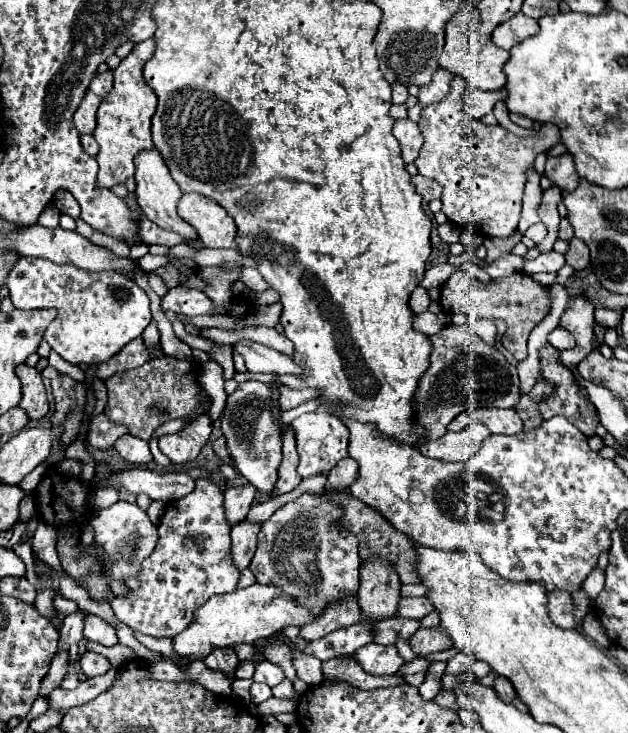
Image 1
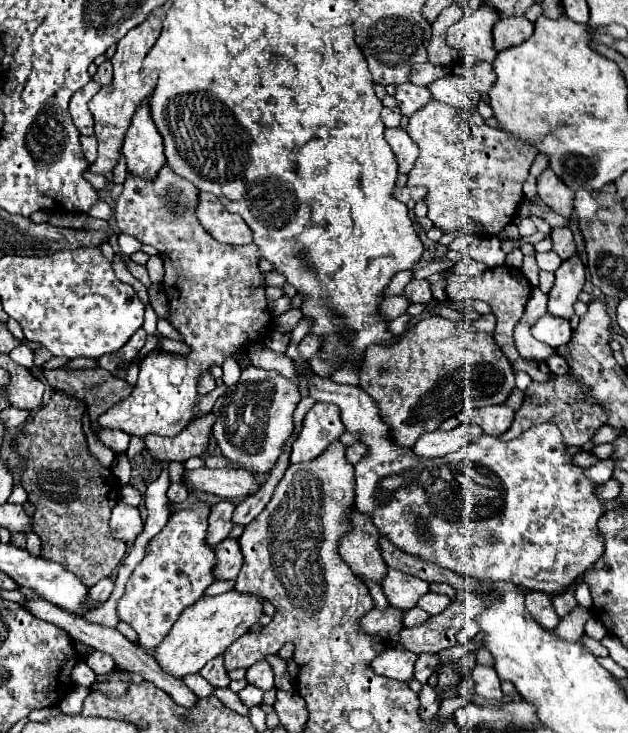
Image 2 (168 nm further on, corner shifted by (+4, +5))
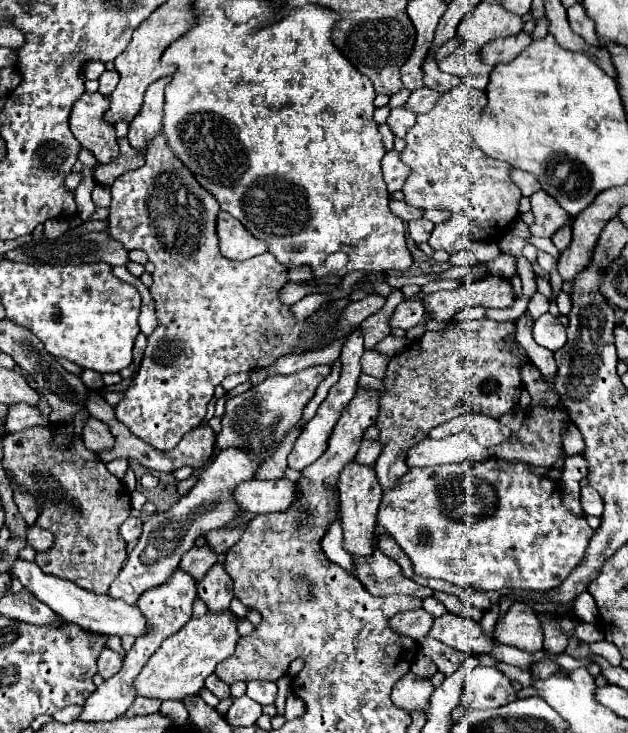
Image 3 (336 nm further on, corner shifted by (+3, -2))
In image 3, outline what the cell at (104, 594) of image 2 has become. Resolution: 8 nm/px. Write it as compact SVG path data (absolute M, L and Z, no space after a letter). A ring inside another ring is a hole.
M235 448L221 450L215 460L199 472L199 482L193 490L189 490L167 512L151 516L143 524L143 534L133 552L129 554L119 576L111 582L109 596L121 598L127 604L135 604L145 590L163 584L171 576L173 568L177 568L181 556L195 544L195 538L199 534L207 534L215 528L225 528L227 522L231 522L239 514L239 506L231 500L231 490L239 482L251 480L257 466L259 460L253 454L245 454Z

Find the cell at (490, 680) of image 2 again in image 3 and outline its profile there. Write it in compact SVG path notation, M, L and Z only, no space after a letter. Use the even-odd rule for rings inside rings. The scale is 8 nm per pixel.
M475 666L465 682L465 690L461 696L461 702L467 710L497 708L513 700L517 700L517 692L513 690L509 678L497 668L489 666Z

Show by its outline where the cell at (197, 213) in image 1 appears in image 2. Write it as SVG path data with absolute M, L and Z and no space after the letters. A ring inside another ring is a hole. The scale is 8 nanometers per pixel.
M200 193L200 205L196 209L200 225L220 243L228 245L246 245L252 243L252 231L240 219L224 209L220 199L212 193Z

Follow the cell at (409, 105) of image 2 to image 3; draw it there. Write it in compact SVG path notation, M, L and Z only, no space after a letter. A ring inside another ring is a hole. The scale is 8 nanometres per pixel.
M399 106L399 108L391 108L391 114L387 118L387 124L389 128L393 130L395 136L403 138L407 134L407 130L415 124L415 112L409 112L409 108L405 106Z

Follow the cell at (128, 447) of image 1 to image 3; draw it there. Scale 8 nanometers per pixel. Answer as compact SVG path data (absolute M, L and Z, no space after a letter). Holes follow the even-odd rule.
M97 418L87 420L81 436L83 436L85 448L91 452L97 452L97 454L103 450L109 450L113 446L113 434L109 432L107 424L97 420Z

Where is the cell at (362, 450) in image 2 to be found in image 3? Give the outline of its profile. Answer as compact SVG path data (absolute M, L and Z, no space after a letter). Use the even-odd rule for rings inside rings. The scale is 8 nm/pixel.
M363 440L361 448L359 448L357 456L355 456L355 462L365 464L365 466L375 466L375 460L379 458L379 454L381 454L379 440Z

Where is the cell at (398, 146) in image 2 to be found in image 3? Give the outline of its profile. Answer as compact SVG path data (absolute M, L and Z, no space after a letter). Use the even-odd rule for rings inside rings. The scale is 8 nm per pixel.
M389 150L383 156L381 168L383 168L383 178L385 178L389 192L401 190L405 180L409 178L409 172L411 172L411 168L405 162L401 162L401 154L397 150Z

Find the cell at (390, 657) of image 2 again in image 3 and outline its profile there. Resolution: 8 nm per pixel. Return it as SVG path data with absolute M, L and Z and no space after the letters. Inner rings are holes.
M407 672L401 680L397 680L397 684L393 686L393 692L391 692L391 700L407 710L407 712L413 712L413 710L427 710L427 702L429 702L429 696L433 692L433 684L431 680L427 678L419 678L419 676L413 676L413 672Z

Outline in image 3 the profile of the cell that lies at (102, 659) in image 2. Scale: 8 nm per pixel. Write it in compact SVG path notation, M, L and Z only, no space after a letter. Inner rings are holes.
M103 648L99 658L97 658L97 672L107 680L121 670L121 662L123 662L123 658L117 652L113 652L109 648Z

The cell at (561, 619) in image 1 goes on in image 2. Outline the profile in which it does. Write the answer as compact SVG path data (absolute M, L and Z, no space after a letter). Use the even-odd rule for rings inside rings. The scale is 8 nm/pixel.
M530 591L530 593L526 593L526 597L524 597L524 605L526 605L526 609L528 609L528 613L534 617L534 621L540 625L540 627L544 627L544 629L554 629L556 625L558 625L558 615L556 615L556 611L554 611L554 607L552 607L552 601L550 601L550 597L546 595L546 593L536 593L536 591Z

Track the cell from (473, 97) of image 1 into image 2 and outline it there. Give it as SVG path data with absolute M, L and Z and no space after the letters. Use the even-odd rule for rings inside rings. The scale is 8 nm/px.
M448 75L448 77L436 79L434 83L430 83L428 89L430 89L434 99L440 99L442 103L456 105L460 109L468 109L468 107L474 107L474 105L468 99L468 95L464 93L464 85L466 83L460 75Z

